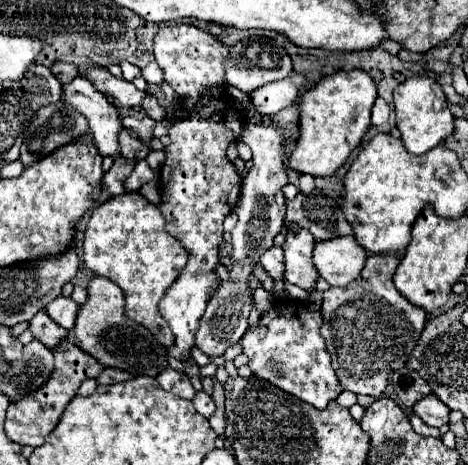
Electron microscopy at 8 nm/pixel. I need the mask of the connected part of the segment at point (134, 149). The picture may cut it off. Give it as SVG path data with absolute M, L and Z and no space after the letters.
M126 129L120 131L120 149L122 149L122 157L128 159L128 161L146 159L146 155L150 153L150 149L144 143L140 143L138 139L130 137Z

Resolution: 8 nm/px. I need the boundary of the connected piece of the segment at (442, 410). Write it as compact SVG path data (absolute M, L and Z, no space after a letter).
M428 395L428 397L422 397L414 407L414 413L426 423L426 425L432 425L432 427L442 427L444 423L448 423L448 413L450 409L434 395Z

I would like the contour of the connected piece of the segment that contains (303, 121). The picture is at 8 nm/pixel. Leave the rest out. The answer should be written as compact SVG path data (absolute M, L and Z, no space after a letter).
M336 71L326 75L302 95L300 101L300 139L292 151L288 165L298 173L312 177L328 177L346 163L350 153L360 145L364 133L370 127L370 111L376 101L376 85L368 73Z

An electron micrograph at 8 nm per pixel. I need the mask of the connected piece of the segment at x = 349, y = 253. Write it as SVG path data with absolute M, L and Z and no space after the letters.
M336 237L332 241L318 241L314 245L312 261L320 277L324 277L330 285L344 287L360 275L366 251L354 237Z

